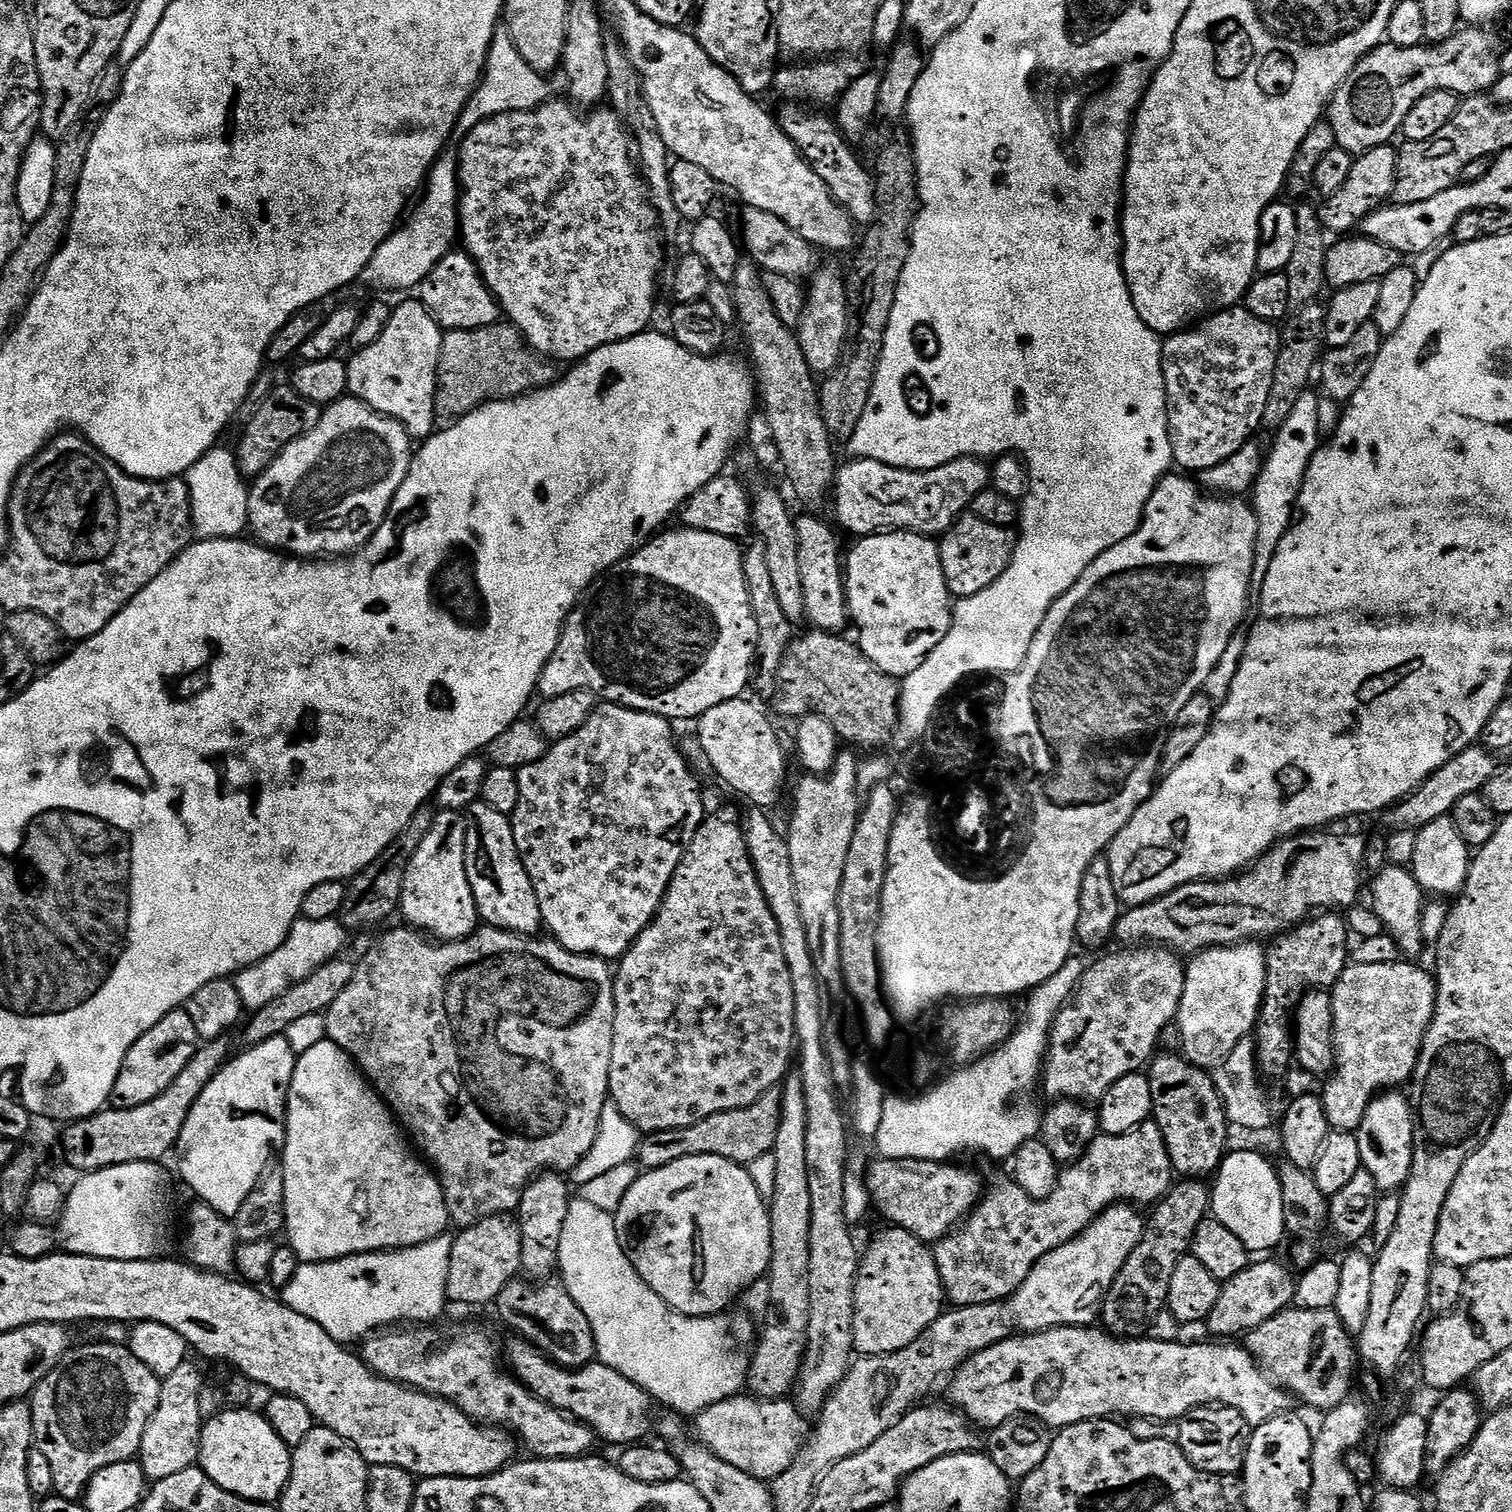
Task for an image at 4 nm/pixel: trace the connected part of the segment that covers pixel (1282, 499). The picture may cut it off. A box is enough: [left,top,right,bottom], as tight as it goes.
[1251,388,1322,592]

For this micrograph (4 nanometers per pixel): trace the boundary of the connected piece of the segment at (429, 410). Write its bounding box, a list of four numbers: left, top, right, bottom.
[348,299,444,442]

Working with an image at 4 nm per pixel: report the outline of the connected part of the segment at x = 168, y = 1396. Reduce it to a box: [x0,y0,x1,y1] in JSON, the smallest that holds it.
[138,1362,205,1482]

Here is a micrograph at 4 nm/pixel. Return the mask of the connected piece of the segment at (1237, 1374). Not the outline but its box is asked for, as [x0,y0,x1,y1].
[950,1326,1289,1430]

